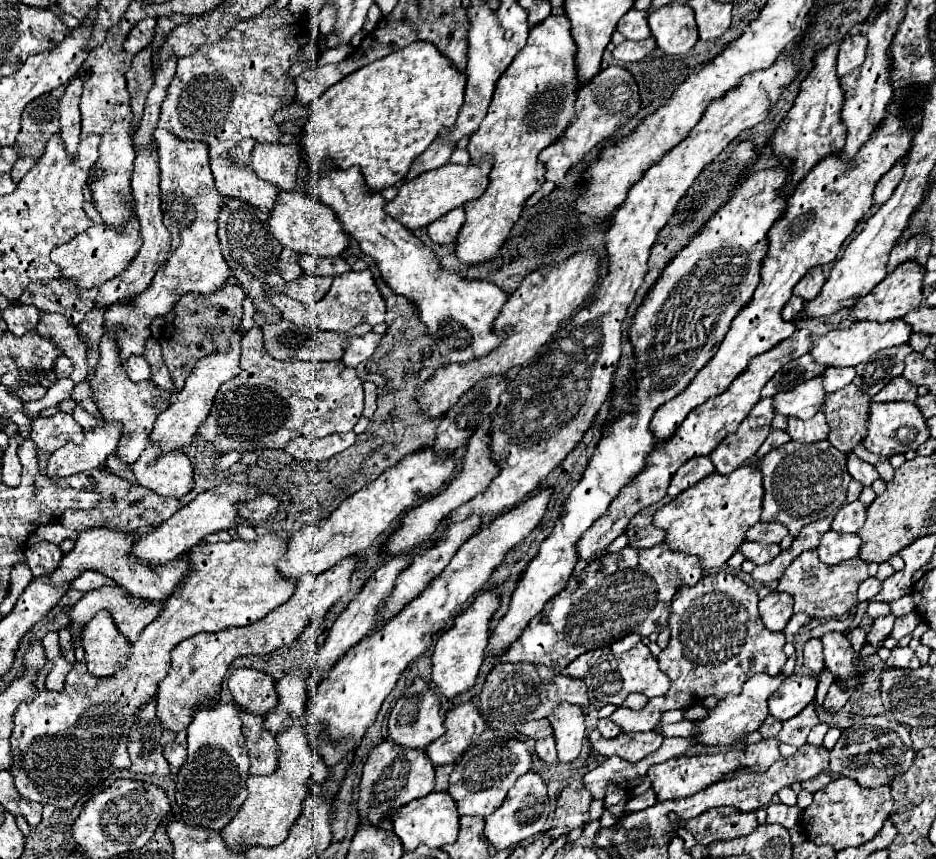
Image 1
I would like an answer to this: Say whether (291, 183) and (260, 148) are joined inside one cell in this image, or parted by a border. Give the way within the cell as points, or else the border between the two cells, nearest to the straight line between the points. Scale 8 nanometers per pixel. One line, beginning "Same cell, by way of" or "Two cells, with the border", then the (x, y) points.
Same cell, by way of (285, 183)

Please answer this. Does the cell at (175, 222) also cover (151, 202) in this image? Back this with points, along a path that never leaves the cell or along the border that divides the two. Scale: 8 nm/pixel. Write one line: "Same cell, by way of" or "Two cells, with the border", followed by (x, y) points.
Two cells, with the border (157, 274), (161, 263), (167, 260), (170, 251), (170, 233), (163, 223), (160, 196), (160, 163), (159, 154), (156, 150)

